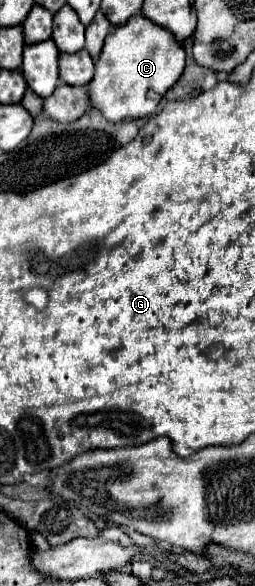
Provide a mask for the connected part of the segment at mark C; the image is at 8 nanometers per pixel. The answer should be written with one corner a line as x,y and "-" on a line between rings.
133,16
127,24
115,26
113,32
107,34
103,52
95,62
95,76
91,84
87,84
89,102
109,122
149,116
165,92
179,80
183,68
185,52
181,42
145,16

